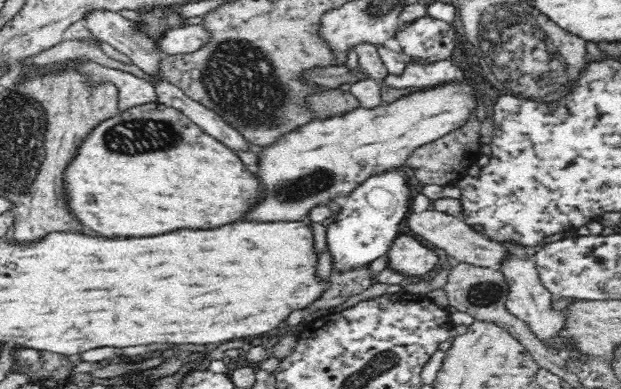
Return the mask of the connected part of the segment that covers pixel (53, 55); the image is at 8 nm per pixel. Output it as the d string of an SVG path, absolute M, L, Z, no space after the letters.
M77 39L61 41L58 45L46 49L37 55L33 55L30 60L37 65L50 65L64 61L66 59L84 58L92 60L104 67L124 70L134 76L144 78L150 82L148 74L144 73L134 64L124 64L108 57L103 50L96 45L88 44L86 41Z

